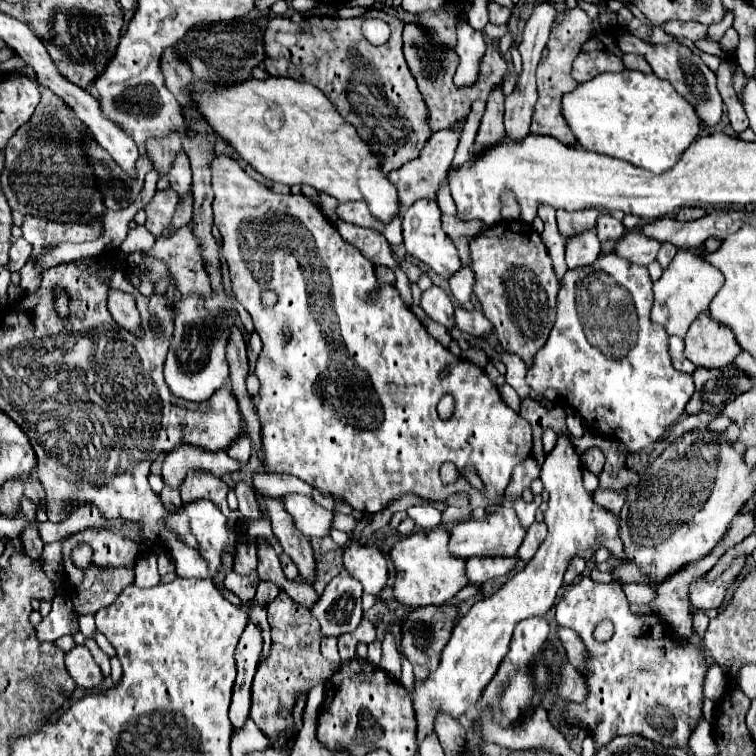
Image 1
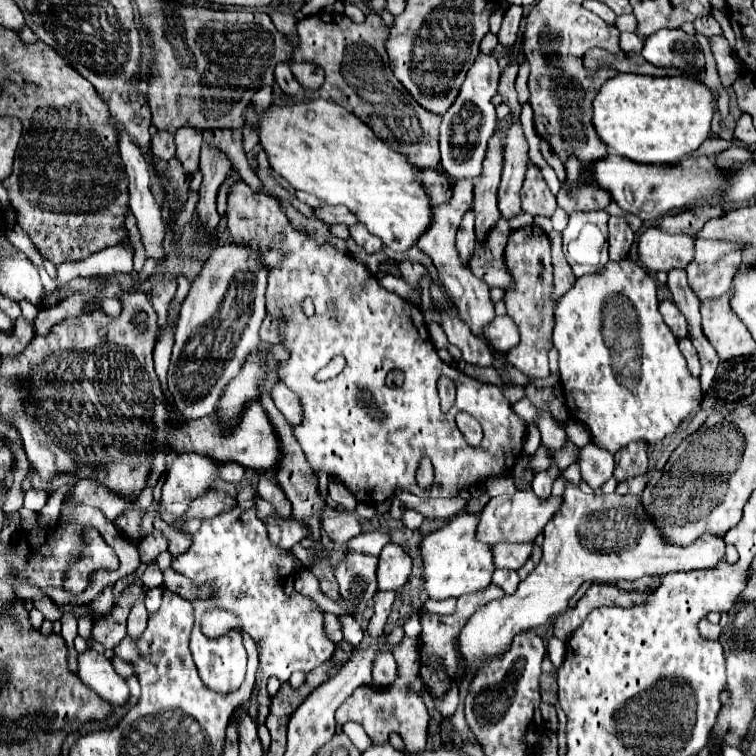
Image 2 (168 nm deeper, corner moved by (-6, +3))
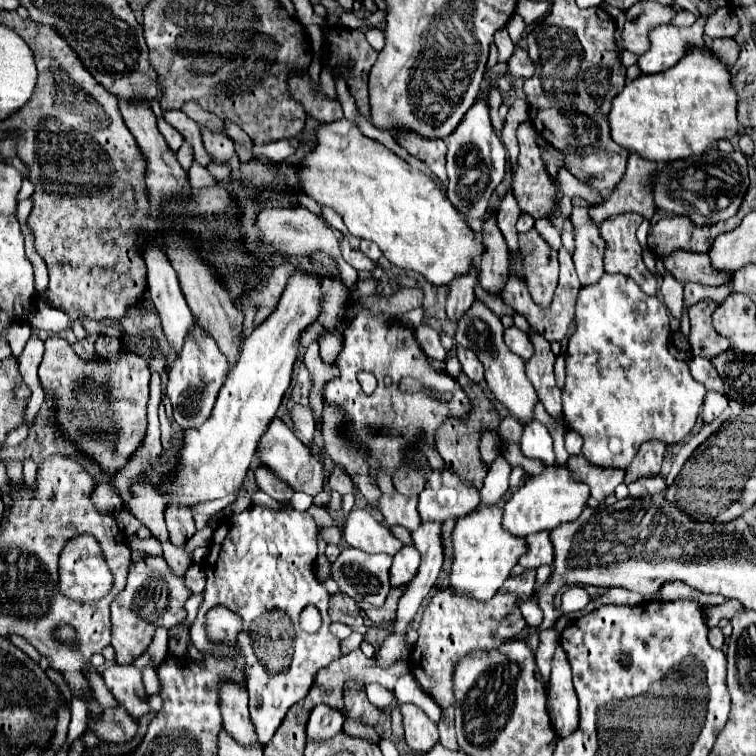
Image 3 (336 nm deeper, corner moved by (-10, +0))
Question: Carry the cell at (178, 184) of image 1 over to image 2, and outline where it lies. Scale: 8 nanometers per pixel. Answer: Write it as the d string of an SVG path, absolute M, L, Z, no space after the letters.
M178 127L176 131L176 157L184 165L186 173L192 175L198 169L198 157L202 147L202 133L196 127Z

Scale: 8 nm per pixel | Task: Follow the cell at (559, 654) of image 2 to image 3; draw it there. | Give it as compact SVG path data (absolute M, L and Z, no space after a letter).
M558 646L552 658L552 676L548 682L548 712L558 736L568 736L578 726L578 698L572 688L572 670L566 652Z

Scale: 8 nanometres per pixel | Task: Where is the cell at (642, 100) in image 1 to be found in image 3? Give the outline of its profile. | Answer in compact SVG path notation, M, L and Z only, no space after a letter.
M690 50L676 66L648 74L646 78L636 78L626 82L624 90L614 98L610 110L610 136L616 144L626 150L634 150L646 160L652 162L670 162L678 158L690 158L694 154L706 152L712 140L732 138L738 128L736 120L736 94L730 86L728 68L716 60L710 52Z

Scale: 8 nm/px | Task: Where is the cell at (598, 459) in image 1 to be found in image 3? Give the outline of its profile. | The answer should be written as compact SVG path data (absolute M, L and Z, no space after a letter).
M582 454L578 456L570 456L570 460L566 462L566 466L570 466L570 470L574 470L574 476L580 482L586 482L590 486L590 496L596 498L598 502L602 502L608 494L614 492L614 488L624 480L624 470L618 468L598 468L590 462L586 462L586 458Z

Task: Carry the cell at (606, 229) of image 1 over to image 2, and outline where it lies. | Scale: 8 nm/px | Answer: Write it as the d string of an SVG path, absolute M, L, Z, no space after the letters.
M610 217L608 221L608 253L612 261L622 261L630 257L634 243L634 233L624 217Z

